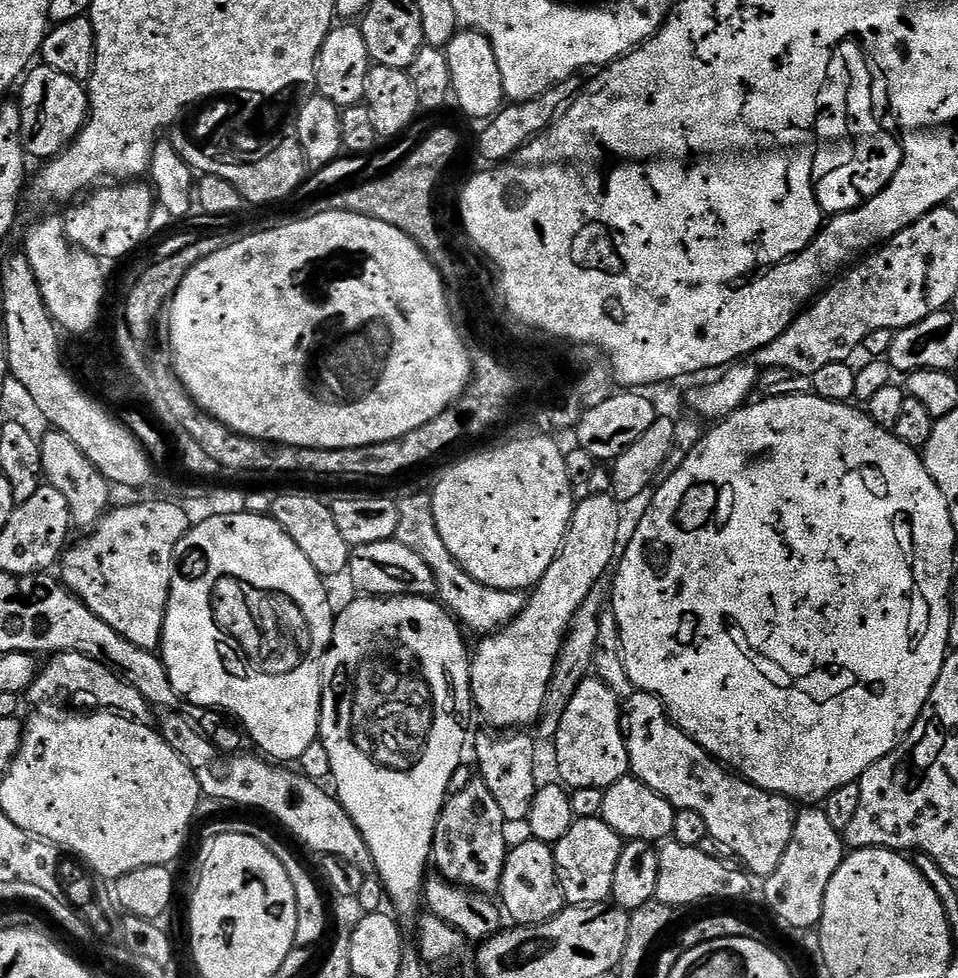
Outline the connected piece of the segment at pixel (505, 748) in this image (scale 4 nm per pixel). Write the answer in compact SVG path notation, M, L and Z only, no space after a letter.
M516 730L511 734L488 734L492 736L480 736L476 740L476 764L479 779L486 782L486 786L490 786L490 794L494 794L498 806L502 809L505 821L509 825L523 825L527 821L530 814L530 806L534 802L534 794L538 787L538 779L536 780L536 744L537 741L531 740L528 736L523 736L523 731Z

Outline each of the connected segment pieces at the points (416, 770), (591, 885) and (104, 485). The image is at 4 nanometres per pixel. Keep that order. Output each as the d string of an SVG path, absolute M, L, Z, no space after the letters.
M361 595L360 600L352 600L344 609L339 609L338 615L335 617L332 626L332 644L328 648L327 654L324 655L324 693L320 699L320 735L318 737L318 743L322 746L326 746L326 755L330 758L330 770L332 775L330 777L331 783L336 783L334 787L334 795L339 800L344 812L350 814L350 818L354 822L354 826L358 826L358 830L362 834L362 838L366 838L366 846L370 846L370 854L372 855L372 861L376 867L375 875L384 884L384 891L390 904L393 904L397 908L395 911L399 913L401 917L412 916L415 917L422 908L422 897L424 894L424 885L426 883L426 877L430 872L430 861L432 858L432 843L434 842L434 830L436 829L436 823L440 817L440 811L444 809L444 802L448 799L448 787L450 786L450 778L454 775L454 770L458 770L458 766L465 759L464 757L464 743L468 740L468 719L474 716L474 705L472 703L472 666L470 663L470 648L464 645L465 633L462 631L461 625L457 623L451 612L444 607L443 604L437 602L435 599L427 596L366 596Z
M602 818L577 820L570 826L566 838L562 838L554 845L556 873L560 879L564 899L569 905L603 904L611 897L614 869L618 867L621 847L621 836Z
M48 430L40 440L40 453L42 454L42 466L44 467L44 479L54 486L54 490L59 490L66 497L66 502L70 505L73 525L77 529L91 530L96 527L96 523L109 511L108 488L110 481L99 470L95 468L70 442L66 434L55 430Z

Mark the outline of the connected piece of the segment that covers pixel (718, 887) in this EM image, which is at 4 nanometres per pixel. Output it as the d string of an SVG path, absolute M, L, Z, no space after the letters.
M664 842L658 851L658 886L656 899L663 904L696 904L699 900L736 900L748 892L747 871L739 867L727 868L720 860L715 860L703 847L691 848L675 842Z

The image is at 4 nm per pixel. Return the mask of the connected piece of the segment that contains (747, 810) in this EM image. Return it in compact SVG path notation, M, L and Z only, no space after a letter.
M633 691L632 695L623 701L622 712L622 727L628 745L628 767L631 775L650 786L650 790L654 790L662 798L666 798L666 802L670 802L673 808L694 810L694 814L700 815L706 822L709 837L713 841L716 839L722 847L729 848L753 877L765 878L774 874L794 832L797 809L793 801L762 790L743 776L729 771L702 746L698 746L698 742L691 740L682 729L672 723L665 713L663 702L657 696L651 696L649 692Z

